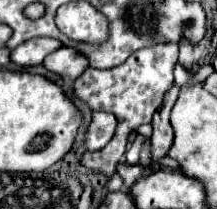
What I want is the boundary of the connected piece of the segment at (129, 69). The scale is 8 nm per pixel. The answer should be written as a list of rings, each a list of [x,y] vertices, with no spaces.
[[[163,43],[163,45],[139,49],[123,65],[119,65],[115,69],[93,69],[93,67],[89,67],[79,79],[75,79],[73,89],[75,89],[75,95],[79,99],[87,101],[91,109],[101,109],[101,111],[113,113],[119,121],[115,137],[111,139],[111,143],[105,149],[83,155],[81,163],[87,169],[103,171],[103,173],[107,173],[107,177],[111,177],[115,173],[117,163],[125,155],[129,135],[139,125],[151,123],[153,113],[163,103],[165,93],[173,87],[173,69],[175,69],[175,63],[177,63],[177,53],[179,51],[177,51],[175,43]]]

